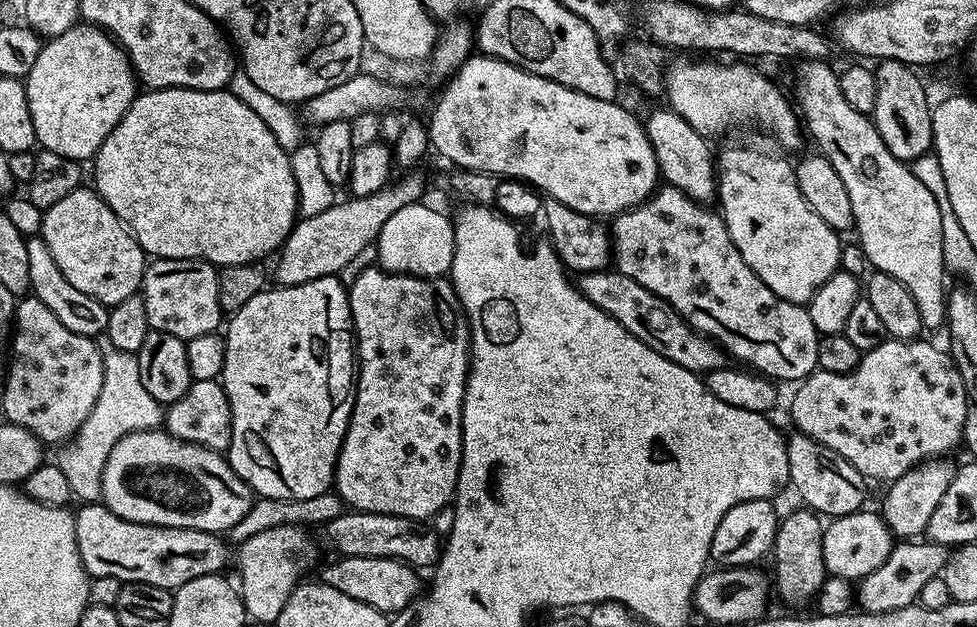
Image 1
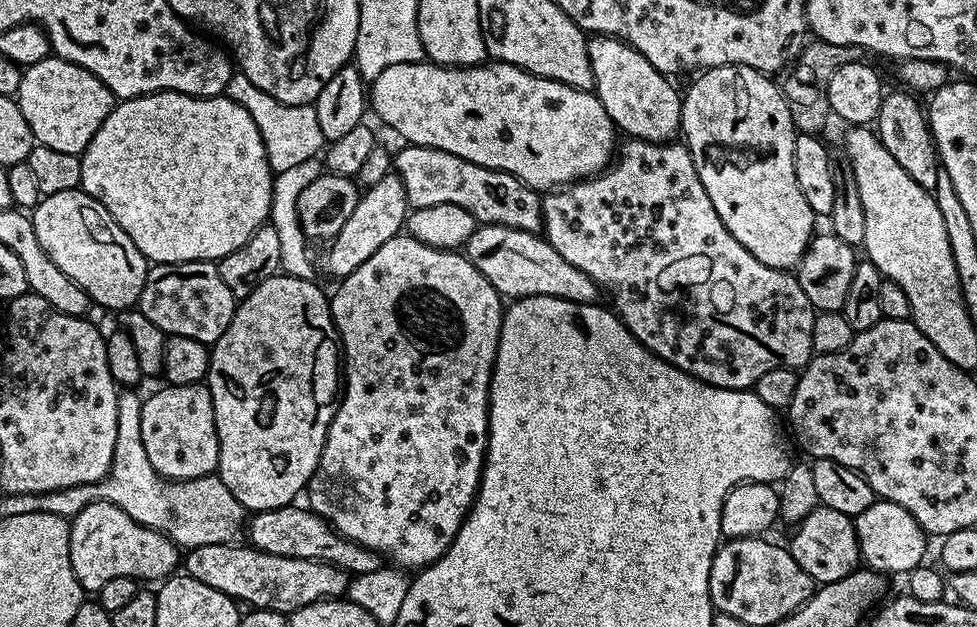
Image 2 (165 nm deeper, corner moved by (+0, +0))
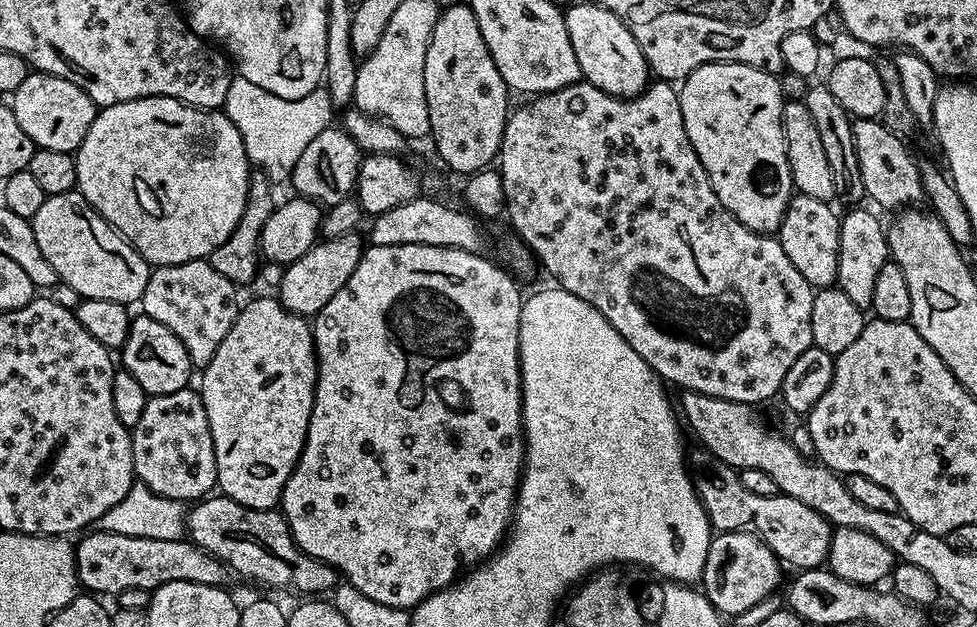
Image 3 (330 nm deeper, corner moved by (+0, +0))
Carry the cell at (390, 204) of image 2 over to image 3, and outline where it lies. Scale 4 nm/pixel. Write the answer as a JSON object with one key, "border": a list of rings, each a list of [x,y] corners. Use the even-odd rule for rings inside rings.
{"border":[[[355,231],[342,238],[321,239],[313,244],[310,250],[306,250],[302,258],[287,265],[282,274],[282,286],[278,297],[281,306],[296,316],[315,318],[322,306],[326,306],[326,302],[330,302],[330,298],[334,298],[334,294],[338,294],[342,286],[346,286],[350,274],[354,274],[366,247],[362,236],[360,241],[360,236],[361,233]]]}

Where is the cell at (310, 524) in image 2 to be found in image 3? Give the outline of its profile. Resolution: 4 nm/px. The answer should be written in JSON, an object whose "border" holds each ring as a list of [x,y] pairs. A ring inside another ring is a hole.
{"border":[[[212,494],[193,503],[186,512],[186,536],[202,550],[214,554],[233,573],[245,576],[256,584],[265,584],[268,588],[296,587],[304,594],[328,594],[341,583],[342,577],[334,566],[303,552],[290,534],[290,526],[284,520],[283,511],[247,508],[223,494]]]}

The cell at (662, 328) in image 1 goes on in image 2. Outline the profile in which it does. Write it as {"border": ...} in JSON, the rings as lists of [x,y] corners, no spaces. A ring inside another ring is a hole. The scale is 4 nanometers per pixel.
{"border":[[[480,224],[464,243],[462,252],[504,298],[549,296],[569,300],[575,304],[594,304],[601,299],[599,296],[602,296],[602,289],[594,282],[594,278],[590,278],[590,274],[584,274],[582,270],[578,270],[578,266],[566,262],[566,258],[562,258],[562,254],[558,254],[558,250],[554,250],[554,246],[550,246],[550,242],[544,239],[543,235],[534,232],[497,224]]]}

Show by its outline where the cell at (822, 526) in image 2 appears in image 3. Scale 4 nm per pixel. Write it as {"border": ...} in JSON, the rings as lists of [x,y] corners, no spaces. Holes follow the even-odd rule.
{"border":[[[707,450],[699,451],[693,456],[691,453],[690,475],[708,520],[717,533],[755,532],[780,561],[785,565],[793,564],[796,570],[818,568],[827,561],[834,528],[826,518],[822,518],[822,514],[818,514],[818,510],[810,510],[810,506],[798,502],[798,498],[783,494],[754,494],[754,490],[742,486],[737,469],[723,464]]]}

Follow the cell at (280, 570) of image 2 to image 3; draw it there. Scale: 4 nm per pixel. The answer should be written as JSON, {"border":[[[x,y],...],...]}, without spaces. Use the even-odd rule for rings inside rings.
{"border":[[[92,530],[81,535],[79,540],[75,545],[76,579],[83,587],[84,584],[88,587],[85,589],[89,593],[101,597],[116,598],[122,590],[135,588],[155,590],[166,582],[198,582],[202,586],[220,586],[230,576],[229,569],[218,558],[214,558],[214,554],[202,550],[187,538],[130,538],[126,534]]]}

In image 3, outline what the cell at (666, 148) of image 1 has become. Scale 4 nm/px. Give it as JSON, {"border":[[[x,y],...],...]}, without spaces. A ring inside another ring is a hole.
{"border":[[[598,2],[592,4],[572,4],[563,9],[566,22],[566,34],[570,34],[570,42],[574,46],[574,58],[578,58],[580,75],[587,83],[598,86],[611,96],[637,96],[644,91],[650,83],[650,69],[638,42],[634,42],[634,34],[616,17],[613,12],[603,8]]]}

